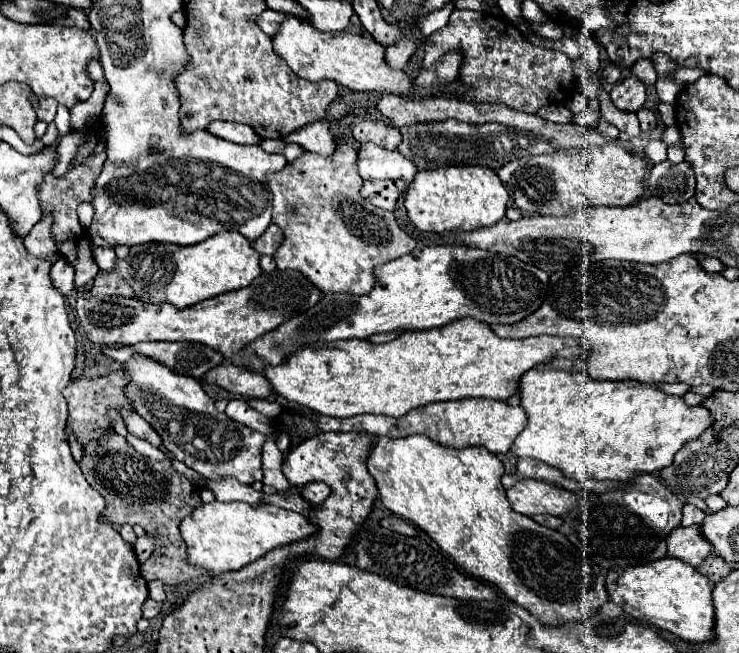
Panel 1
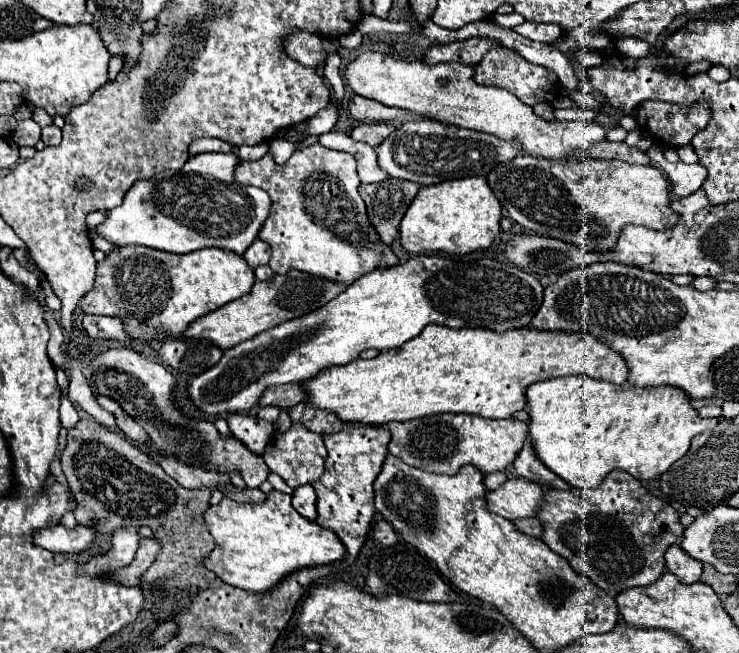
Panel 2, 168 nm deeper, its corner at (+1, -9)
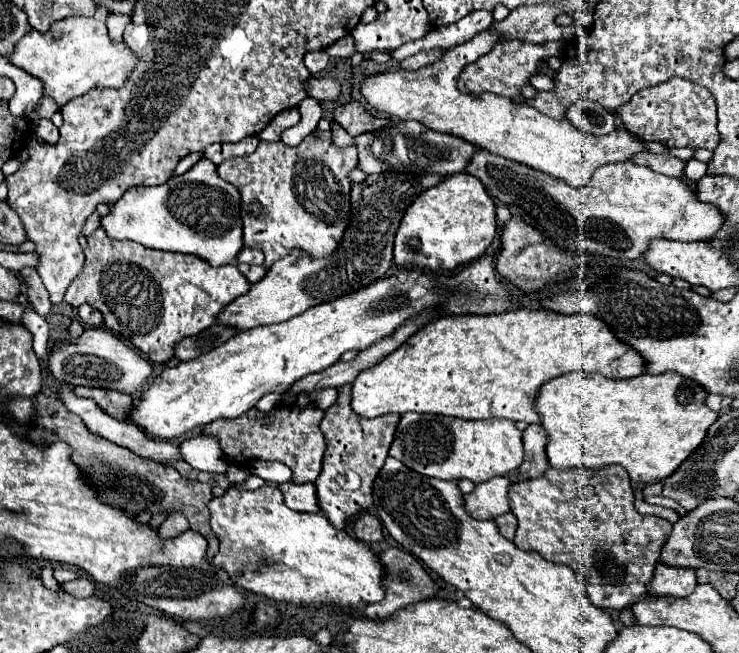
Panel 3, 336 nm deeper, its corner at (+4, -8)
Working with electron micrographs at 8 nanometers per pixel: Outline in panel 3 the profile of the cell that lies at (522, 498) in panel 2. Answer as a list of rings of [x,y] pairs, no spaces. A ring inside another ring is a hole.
[[[506,476],[476,484],[474,492],[464,496],[466,512],[476,520],[492,520],[496,516],[506,514],[510,510],[510,486],[512,480]]]

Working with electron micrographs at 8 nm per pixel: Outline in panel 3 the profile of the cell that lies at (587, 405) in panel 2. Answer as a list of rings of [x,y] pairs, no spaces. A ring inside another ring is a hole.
[[[572,372],[548,380],[540,386],[536,396],[536,412],[542,418],[542,428],[548,434],[546,454],[554,468],[604,468],[620,464],[626,468],[634,482],[656,482],[670,476],[680,462],[684,462],[704,440],[708,426],[718,418],[716,412],[706,408],[704,398],[708,394],[692,380],[666,372],[660,376],[640,374],[626,380],[610,380],[600,374]]]

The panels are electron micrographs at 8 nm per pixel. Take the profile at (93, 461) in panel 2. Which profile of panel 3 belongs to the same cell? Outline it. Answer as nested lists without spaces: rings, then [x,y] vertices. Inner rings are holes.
[[[40,394],[36,398],[36,418],[34,418],[34,436],[38,436],[38,430],[52,432],[58,440],[70,444],[72,462],[82,472],[88,486],[96,490],[96,496],[100,502],[124,510],[128,516],[138,516],[140,512],[148,510],[152,514],[166,514],[172,516],[176,512],[184,514],[190,522],[190,530],[202,534],[208,542],[206,560],[210,562],[218,552],[218,540],[214,532],[210,530],[208,518],[208,502],[212,500],[212,488],[198,480],[182,478],[174,468],[156,464],[154,460],[140,460],[140,456],[128,452],[126,448],[120,448],[118,444],[112,444],[110,440],[104,440],[102,436],[96,436],[88,430],[88,426],[80,420],[80,416],[72,414],[58,398],[48,398]]]

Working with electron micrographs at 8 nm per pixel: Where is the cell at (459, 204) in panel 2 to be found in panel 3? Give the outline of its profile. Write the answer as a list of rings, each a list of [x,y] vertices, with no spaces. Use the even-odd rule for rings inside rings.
[[[464,172],[444,178],[440,184],[428,188],[424,194],[420,194],[414,204],[406,210],[402,224],[396,232],[394,242],[394,264],[396,266],[414,266],[420,270],[452,270],[458,264],[466,264],[472,260],[478,260],[486,248],[492,244],[496,236],[496,214],[494,214],[494,202],[488,196],[486,188],[476,180],[476,176]]]

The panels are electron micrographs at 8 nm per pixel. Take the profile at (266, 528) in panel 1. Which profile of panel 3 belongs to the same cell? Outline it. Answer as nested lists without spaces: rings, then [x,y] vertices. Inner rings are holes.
[[[264,484],[258,490],[226,490],[224,496],[212,498],[210,504],[210,526],[220,540],[220,550],[212,564],[228,572],[232,582],[244,590],[266,596],[274,602],[294,604],[316,604],[332,602],[342,608],[356,608],[360,602],[372,604],[384,598],[382,564],[362,542],[350,538],[346,532],[336,530],[324,514],[300,514],[292,512],[284,504],[280,488]]]

